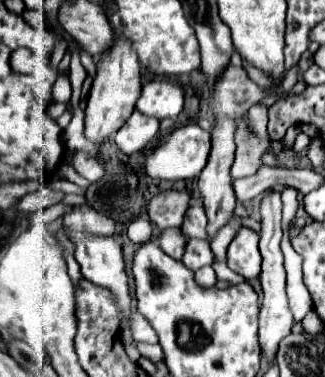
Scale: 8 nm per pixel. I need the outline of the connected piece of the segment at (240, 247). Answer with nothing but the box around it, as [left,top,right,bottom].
[228,226,260,280]

